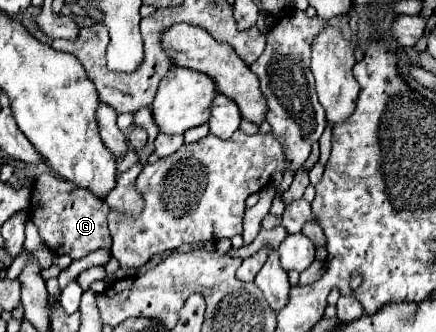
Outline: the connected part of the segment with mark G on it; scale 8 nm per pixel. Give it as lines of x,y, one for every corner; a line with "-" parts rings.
43,173
35,179
31,191
31,219
39,227
39,233
45,245
55,255
71,255
81,259
97,249
111,247
111,235
107,229
107,211
105,201
97,199
85,189
75,189
69,181
55,177
53,173

